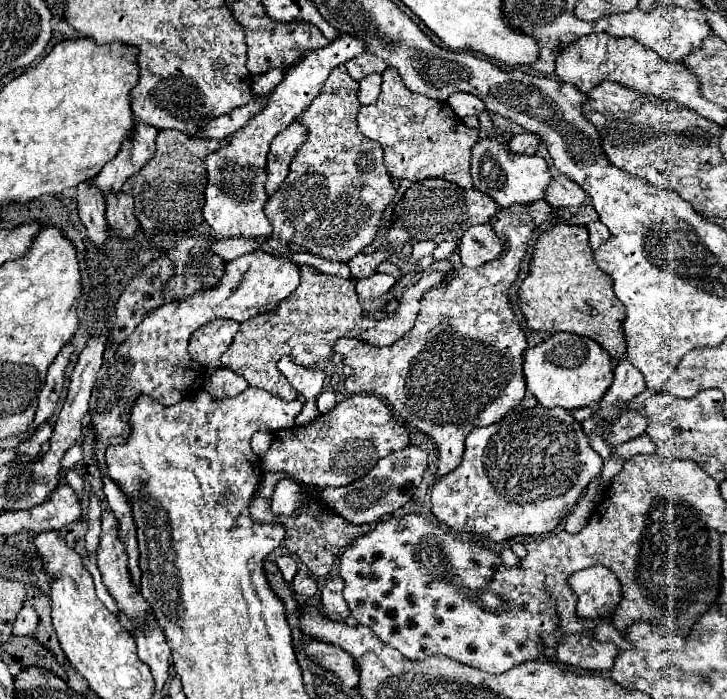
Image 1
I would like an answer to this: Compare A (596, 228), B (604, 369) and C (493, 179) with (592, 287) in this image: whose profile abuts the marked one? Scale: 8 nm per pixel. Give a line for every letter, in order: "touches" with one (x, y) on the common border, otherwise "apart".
A: touches (588, 238)
B: touches (586, 337)
C: apart

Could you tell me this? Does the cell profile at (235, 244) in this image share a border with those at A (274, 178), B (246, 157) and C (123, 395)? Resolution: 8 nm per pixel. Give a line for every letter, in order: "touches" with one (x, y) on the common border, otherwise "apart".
A: apart
B: touches (236, 237)
C: touches (242, 255)

